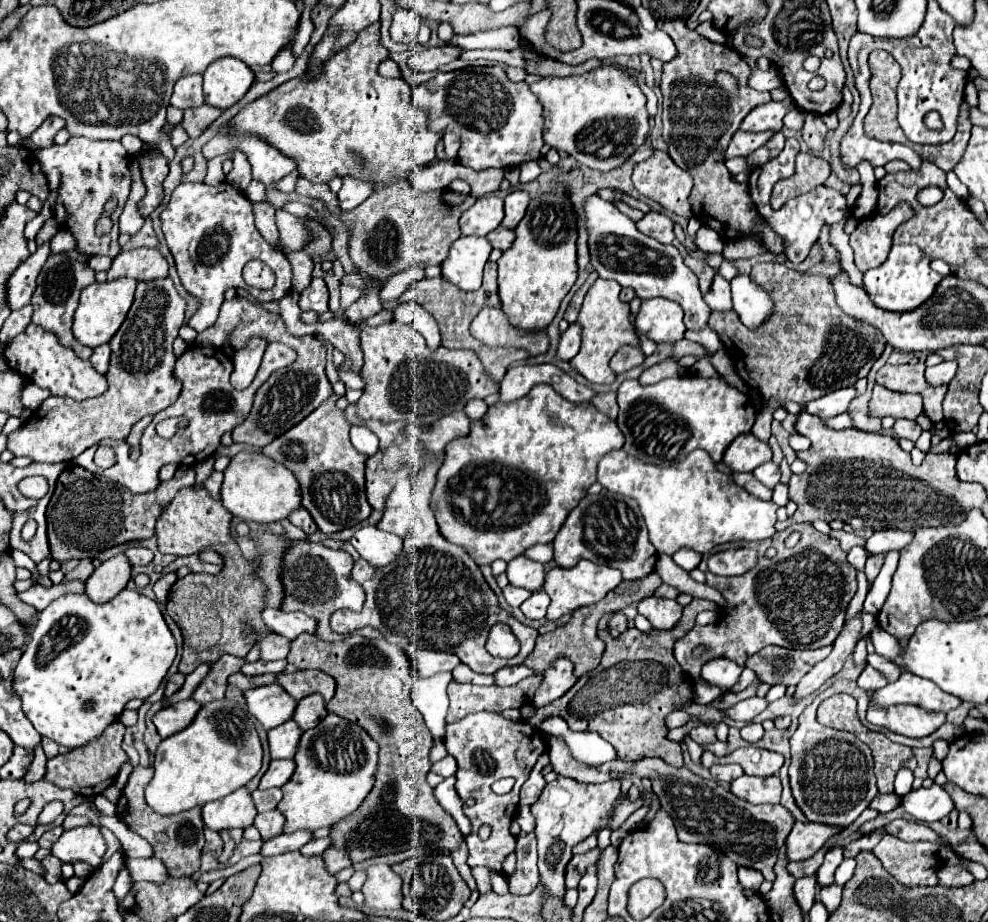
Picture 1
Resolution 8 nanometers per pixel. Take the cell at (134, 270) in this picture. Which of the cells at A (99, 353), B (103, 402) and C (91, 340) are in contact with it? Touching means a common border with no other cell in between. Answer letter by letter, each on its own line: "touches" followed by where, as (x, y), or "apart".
A: apart
B: touches (152, 280)
C: touches (122, 277)

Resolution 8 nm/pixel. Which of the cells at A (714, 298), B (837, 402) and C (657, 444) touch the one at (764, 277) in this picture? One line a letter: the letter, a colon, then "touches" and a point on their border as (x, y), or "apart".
A: touches (722, 311)
B: touches (827, 393)
C: touches (754, 422)

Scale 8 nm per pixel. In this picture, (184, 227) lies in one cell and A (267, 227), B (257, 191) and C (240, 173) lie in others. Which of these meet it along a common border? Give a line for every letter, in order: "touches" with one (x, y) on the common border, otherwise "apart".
A: touches (260, 232)
B: touches (246, 196)
C: touches (233, 186)

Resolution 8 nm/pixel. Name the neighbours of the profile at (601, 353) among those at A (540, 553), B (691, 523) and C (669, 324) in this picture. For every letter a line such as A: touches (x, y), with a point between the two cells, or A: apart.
A: apart
B: apart
C: touches (635, 329)

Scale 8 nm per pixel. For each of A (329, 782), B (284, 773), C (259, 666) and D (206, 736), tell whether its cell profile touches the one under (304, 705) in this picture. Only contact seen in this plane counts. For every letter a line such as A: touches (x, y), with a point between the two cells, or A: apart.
A: touches (317, 723)
B: apart
C: apart
D: apart

